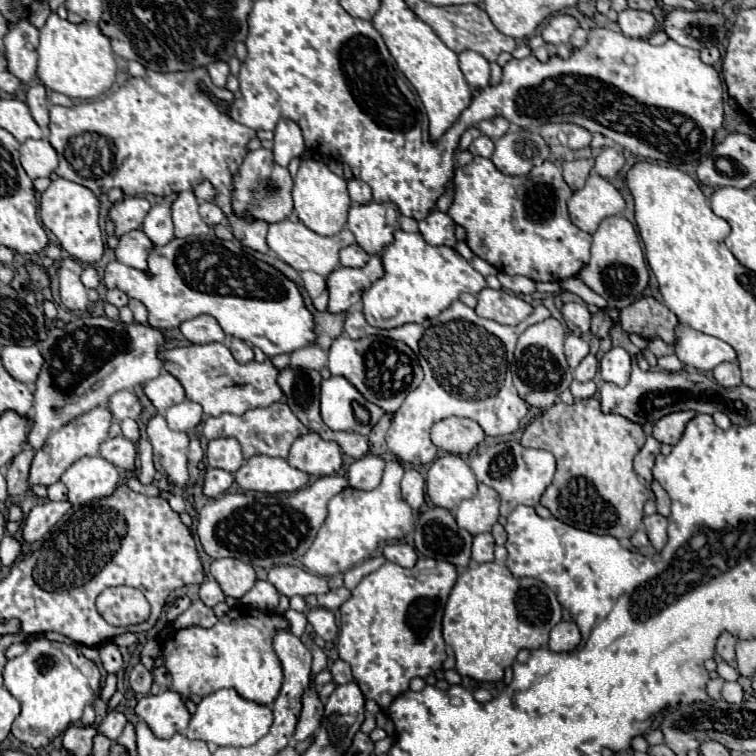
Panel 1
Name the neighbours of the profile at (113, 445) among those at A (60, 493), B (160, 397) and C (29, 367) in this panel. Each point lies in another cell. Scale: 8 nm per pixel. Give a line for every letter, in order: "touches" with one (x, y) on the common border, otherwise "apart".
A: apart
B: apart
C: apart

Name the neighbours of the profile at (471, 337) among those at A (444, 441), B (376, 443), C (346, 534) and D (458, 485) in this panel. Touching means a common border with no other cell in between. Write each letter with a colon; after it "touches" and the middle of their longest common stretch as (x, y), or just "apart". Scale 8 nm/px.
A: touches (458, 417)
B: touches (385, 435)
C: touches (399, 460)
D: touches (432, 460)

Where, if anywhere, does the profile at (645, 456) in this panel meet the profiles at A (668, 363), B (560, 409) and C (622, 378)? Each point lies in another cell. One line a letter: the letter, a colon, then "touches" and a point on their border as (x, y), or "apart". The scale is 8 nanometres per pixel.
A: apart
B: touches (633, 465)
C: apart

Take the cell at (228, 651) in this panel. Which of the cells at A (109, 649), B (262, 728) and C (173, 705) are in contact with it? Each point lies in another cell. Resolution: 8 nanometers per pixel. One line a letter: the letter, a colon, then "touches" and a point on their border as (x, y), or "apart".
A: apart
B: touches (239, 694)
C: touches (184, 699)

